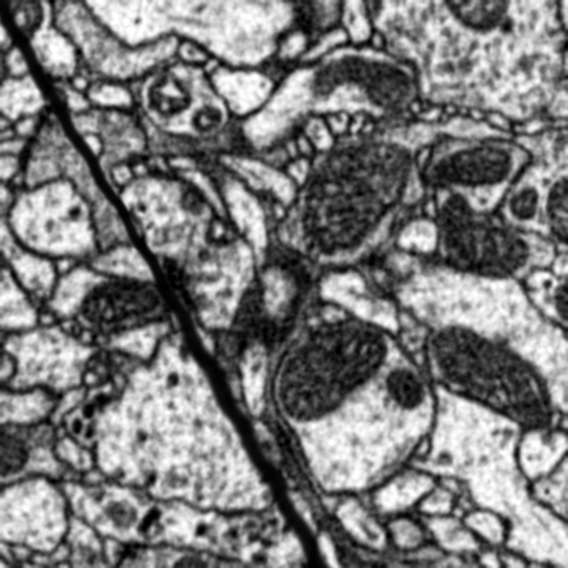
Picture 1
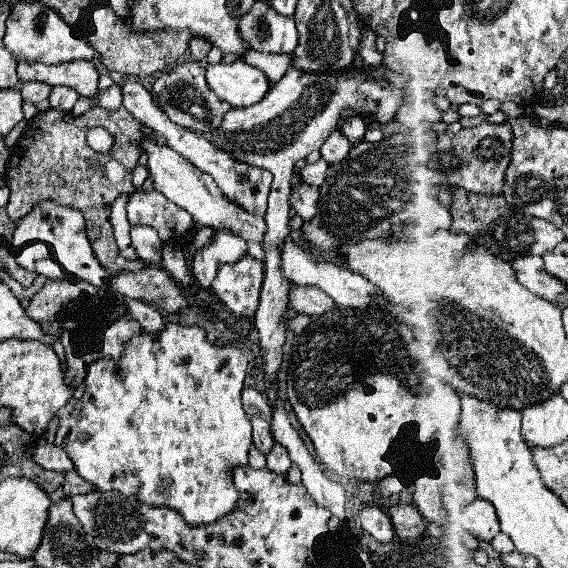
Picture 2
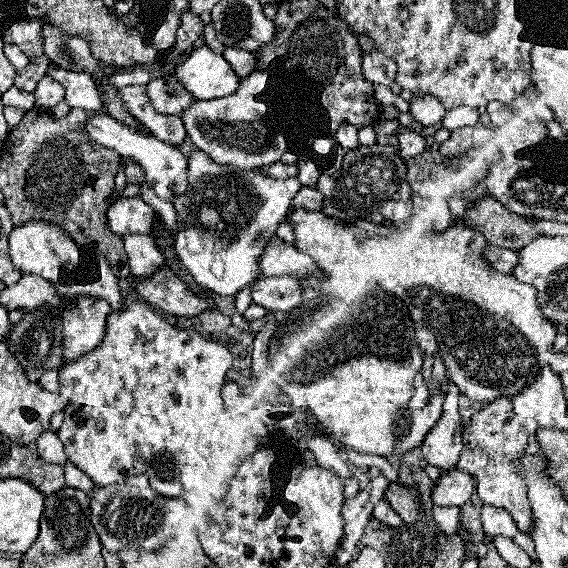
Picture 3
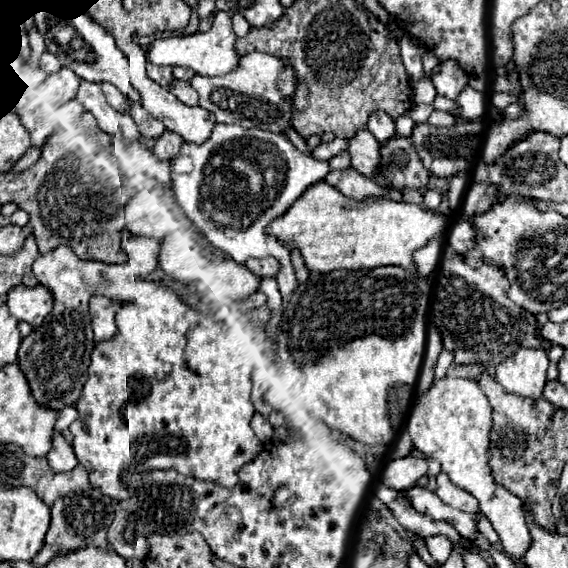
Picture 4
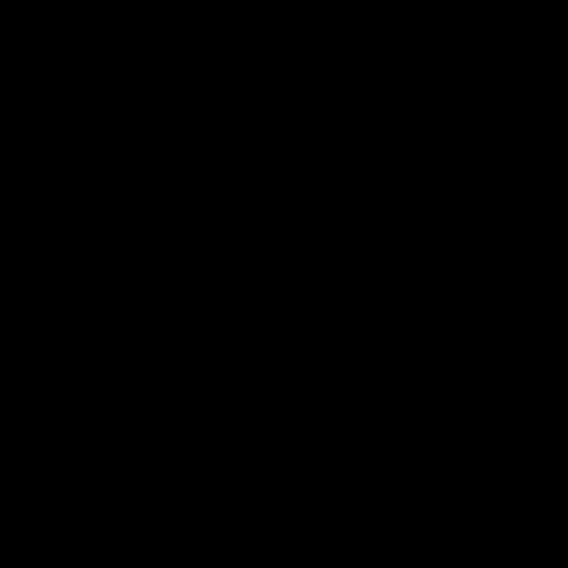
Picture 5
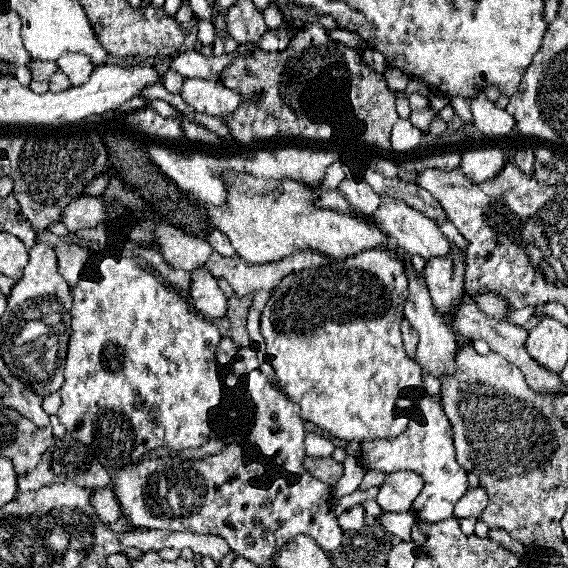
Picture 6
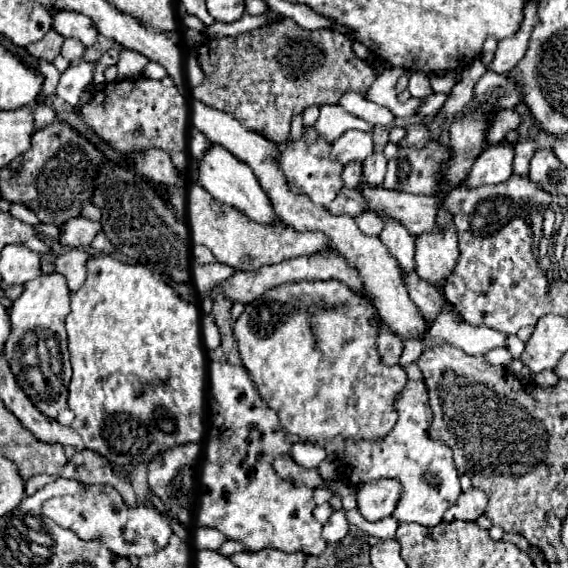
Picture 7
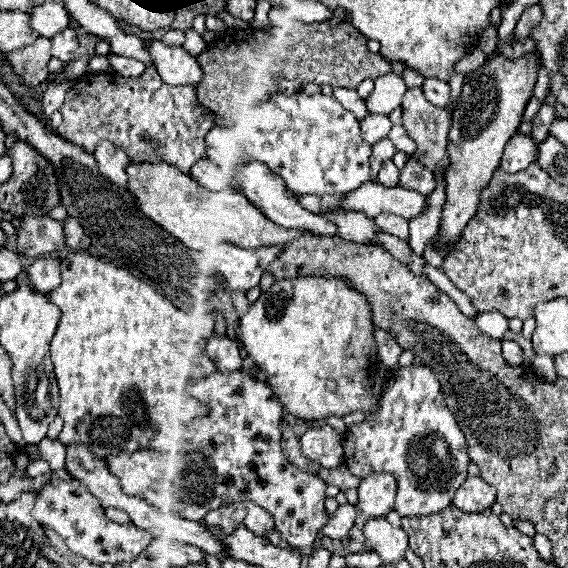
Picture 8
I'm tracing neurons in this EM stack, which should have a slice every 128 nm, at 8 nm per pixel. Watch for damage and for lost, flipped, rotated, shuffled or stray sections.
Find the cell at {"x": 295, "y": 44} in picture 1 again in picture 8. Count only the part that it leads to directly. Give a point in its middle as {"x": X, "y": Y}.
{"x": 243, "y": 8}

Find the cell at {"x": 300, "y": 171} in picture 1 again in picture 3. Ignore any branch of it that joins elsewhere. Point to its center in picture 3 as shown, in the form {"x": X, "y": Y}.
{"x": 309, "y": 175}

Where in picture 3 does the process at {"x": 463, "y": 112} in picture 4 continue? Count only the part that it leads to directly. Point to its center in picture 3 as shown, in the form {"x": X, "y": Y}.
{"x": 455, "y": 120}

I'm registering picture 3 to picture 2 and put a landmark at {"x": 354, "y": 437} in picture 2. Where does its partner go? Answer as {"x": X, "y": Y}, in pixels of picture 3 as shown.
{"x": 367, "y": 425}

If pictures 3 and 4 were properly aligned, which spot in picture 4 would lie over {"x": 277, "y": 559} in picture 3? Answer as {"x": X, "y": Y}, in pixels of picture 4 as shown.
{"x": 288, "y": 563}

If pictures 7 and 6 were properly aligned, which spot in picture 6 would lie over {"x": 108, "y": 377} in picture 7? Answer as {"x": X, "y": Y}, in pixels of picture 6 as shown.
{"x": 98, "y": 365}

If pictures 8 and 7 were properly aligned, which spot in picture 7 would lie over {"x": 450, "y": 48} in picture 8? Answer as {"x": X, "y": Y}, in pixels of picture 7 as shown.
{"x": 439, "y": 54}

